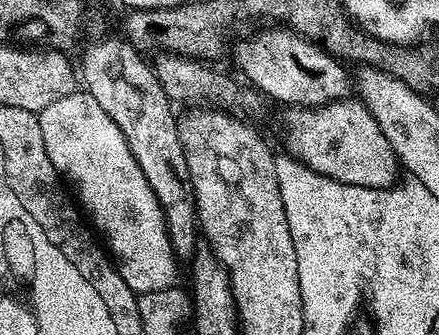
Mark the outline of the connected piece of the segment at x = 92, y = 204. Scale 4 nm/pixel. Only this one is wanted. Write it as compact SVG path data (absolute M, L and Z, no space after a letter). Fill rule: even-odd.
M72 90L38 112L41 141L45 143L51 167L71 182L82 214L87 214L99 230L98 238L105 244L131 293L138 297L145 293L170 292L175 283L177 256L167 237L163 210L153 189L149 189L149 181L145 181L145 173L141 173L127 150L121 129L109 121L109 113L86 90L78 90Z

